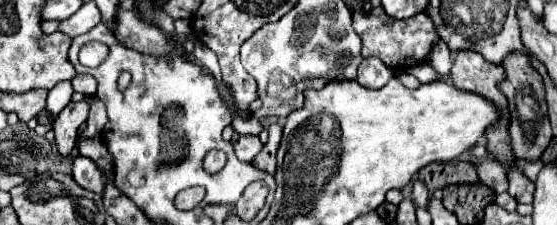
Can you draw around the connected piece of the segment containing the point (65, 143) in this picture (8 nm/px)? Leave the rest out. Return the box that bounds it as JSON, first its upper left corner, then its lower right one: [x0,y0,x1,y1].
[53,102,89,156]

